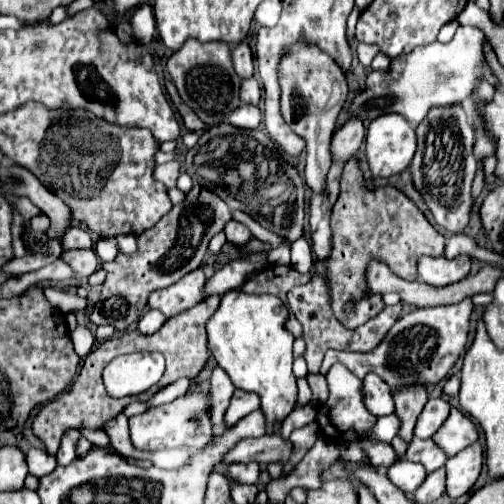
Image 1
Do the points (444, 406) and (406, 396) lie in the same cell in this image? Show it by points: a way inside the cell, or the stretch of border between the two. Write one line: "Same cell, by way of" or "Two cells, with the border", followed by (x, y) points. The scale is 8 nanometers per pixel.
Two cells, with the border (413, 436), (413, 432), (418, 417), (420, 416), (420, 413), (422, 413), (423, 408), (426, 406), (427, 400), (429, 400), (429, 398)

